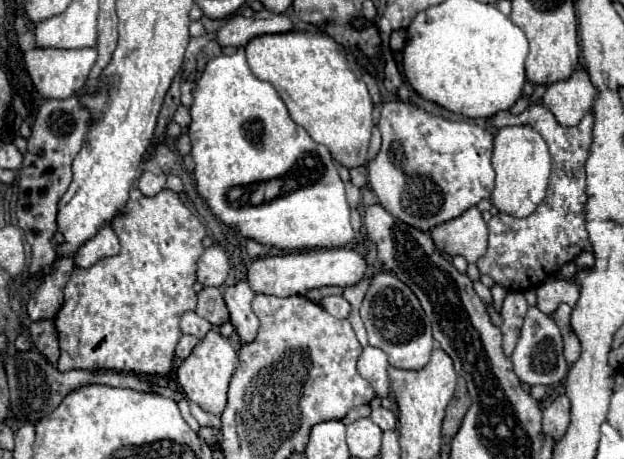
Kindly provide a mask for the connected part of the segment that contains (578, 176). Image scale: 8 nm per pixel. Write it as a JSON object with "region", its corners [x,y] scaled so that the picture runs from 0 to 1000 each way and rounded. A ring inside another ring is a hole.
{"region":[[[851,229],[845,233],[835,251],[819,251],[816,242],[800,242],[793,246],[787,259],[780,259],[784,272],[803,281],[813,272],[848,272],[873,303],[873,312],[880,316],[883,329],[883,355],[886,355],[886,373],[883,373],[883,399],[877,412],[877,429],[873,438],[848,468],[848,473],[822,473],[813,464],[796,464],[787,473],[784,490],[784,542],[780,551],[764,569],[764,582],[771,595],[784,599],[793,621],[806,625],[809,634],[845,634],[845,630],[857,630],[864,625],[873,608],[880,608],[883,599],[889,599],[899,577],[918,569],[928,551],[934,547],[950,547],[947,529],[944,529],[944,512],[938,499],[938,442],[941,442],[941,420],[938,420],[938,351],[944,342],[944,320],[950,307],[950,251],[944,246],[941,255],[934,255],[934,264],[925,277],[902,277],[889,264],[886,246],[877,237],[877,229]],[[841,590],[851,590],[851,608],[841,612]]]}

